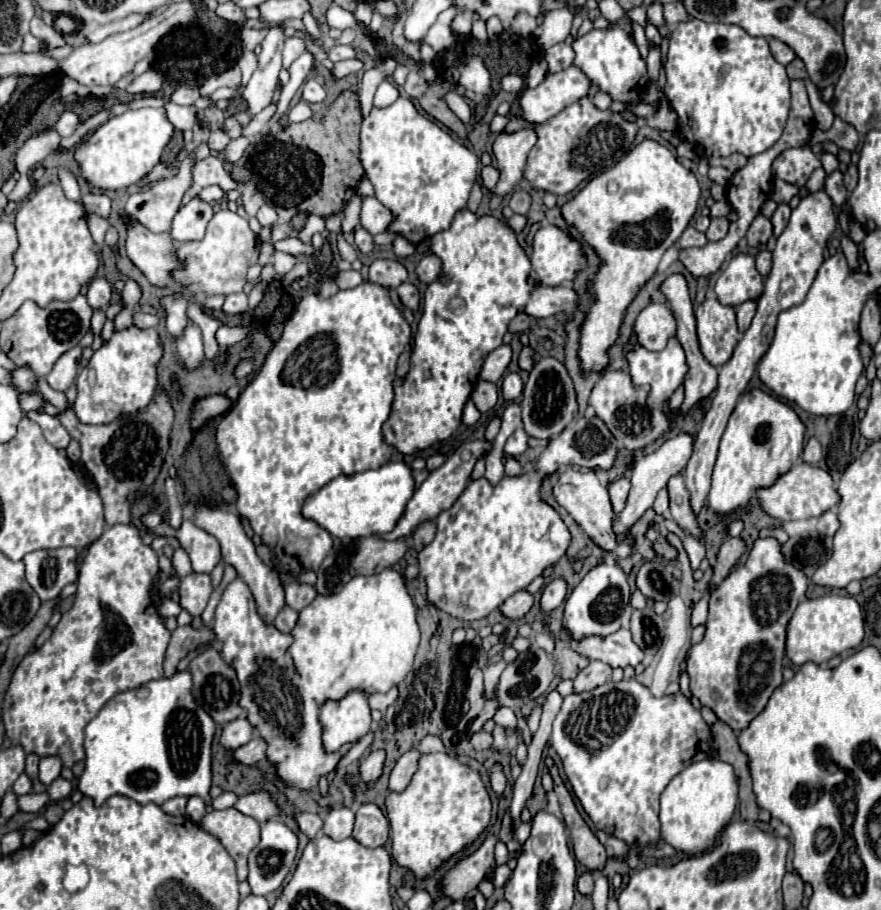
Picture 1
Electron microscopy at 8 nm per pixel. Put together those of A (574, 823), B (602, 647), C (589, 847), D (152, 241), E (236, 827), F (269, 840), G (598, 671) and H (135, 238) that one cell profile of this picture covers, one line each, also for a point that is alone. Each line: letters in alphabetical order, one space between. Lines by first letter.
A C
B
D H
E
F
G

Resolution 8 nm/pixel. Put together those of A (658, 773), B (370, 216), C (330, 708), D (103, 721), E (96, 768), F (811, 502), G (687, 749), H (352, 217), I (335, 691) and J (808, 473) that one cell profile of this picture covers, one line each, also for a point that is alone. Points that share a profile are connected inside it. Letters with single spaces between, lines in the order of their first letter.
A G
B
C
D E
F J
H
I

